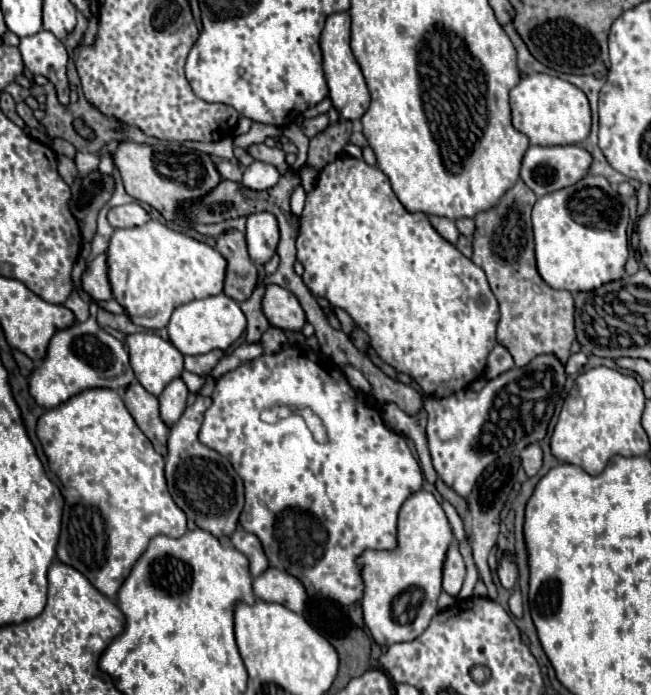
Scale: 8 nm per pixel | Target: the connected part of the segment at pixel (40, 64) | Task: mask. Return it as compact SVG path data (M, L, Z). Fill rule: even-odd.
M40 30L34 36L20 38L18 50L24 66L33 75L46 76L50 82L54 82L54 86L58 86L57 96L61 104L66 105L70 100L78 100L77 91L70 92L66 74L70 56L64 44L52 32Z

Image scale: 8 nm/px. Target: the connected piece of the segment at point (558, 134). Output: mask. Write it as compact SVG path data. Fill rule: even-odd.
M548 74L524 76L518 86L510 90L512 126L528 136L530 144L556 146L580 144L590 134L590 106L586 94L574 84Z

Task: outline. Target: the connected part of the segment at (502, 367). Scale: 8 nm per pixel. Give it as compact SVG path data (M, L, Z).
M496 344L496 346L494 346L494 350L492 350L492 352L490 352L490 356L488 356L486 376L488 376L488 378L496 378L498 374L502 374L502 372L510 370L512 366L514 366L514 360L512 360L510 352L508 352L504 346Z

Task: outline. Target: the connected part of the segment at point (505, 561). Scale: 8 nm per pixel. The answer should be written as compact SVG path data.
M504 556L498 564L498 580L502 584L502 588L506 590L512 590L514 584L516 584L516 578L518 578L518 568L516 568L516 562L508 556Z

